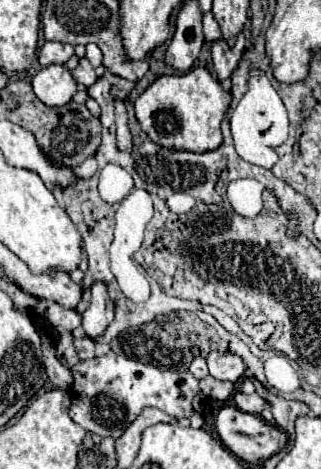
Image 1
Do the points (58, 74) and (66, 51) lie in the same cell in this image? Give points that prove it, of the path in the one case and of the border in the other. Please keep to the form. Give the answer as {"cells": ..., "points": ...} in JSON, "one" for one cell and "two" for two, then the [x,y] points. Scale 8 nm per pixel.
{"cells":"two","points":[[38,67],[44,68],[49,67],[53,64],[65,64]]}

